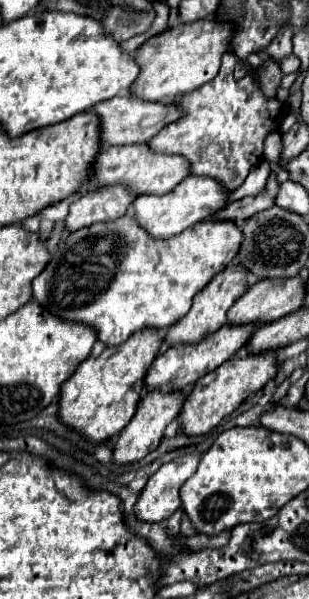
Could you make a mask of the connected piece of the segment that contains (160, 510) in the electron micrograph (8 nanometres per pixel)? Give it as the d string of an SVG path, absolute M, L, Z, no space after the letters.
M183 455L177 461L163 465L141 491L139 503L135 505L137 517L153 523L171 517L181 505L179 489L183 487L185 479L195 473L197 465L197 455Z

